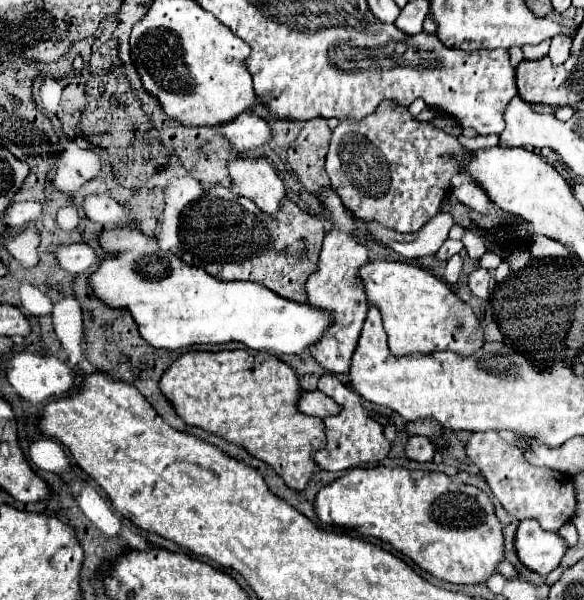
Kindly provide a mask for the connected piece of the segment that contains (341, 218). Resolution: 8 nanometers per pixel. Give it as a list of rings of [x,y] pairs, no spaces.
[[[332,189],[320,191],[318,197],[324,203],[324,207],[330,211],[332,221],[334,221],[334,229],[324,237],[318,267],[306,281],[306,305],[330,311],[332,325],[330,325],[330,331],[326,331],[326,335],[322,339],[318,339],[318,343],[314,347],[310,347],[310,353],[324,367],[324,371],[348,373],[350,359],[356,349],[356,343],[358,343],[358,337],[360,337],[360,331],[362,331],[362,325],[364,325],[364,319],[368,313],[366,295],[364,295],[362,283],[356,275],[358,269],[364,263],[368,263],[368,247],[360,245],[354,239],[354,233],[352,233],[354,231],[354,217],[342,205],[340,197]]]

